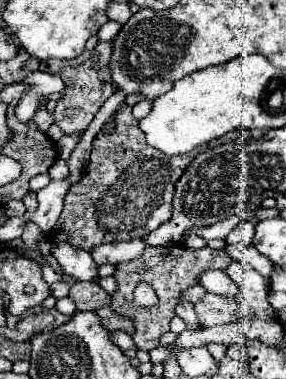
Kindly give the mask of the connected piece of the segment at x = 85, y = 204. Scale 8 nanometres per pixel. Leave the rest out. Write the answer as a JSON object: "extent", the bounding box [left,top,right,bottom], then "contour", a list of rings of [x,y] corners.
{"extent":[51,103,189,251],"contour":[[[123,103],[115,111],[115,127],[113,131],[101,131],[93,139],[91,161],[87,165],[87,173],[77,185],[69,187],[65,197],[65,207],[51,231],[53,241],[67,239],[71,245],[89,251],[93,245],[111,243],[111,241],[129,241],[137,237],[145,237],[155,231],[159,225],[167,223],[173,215],[171,199],[175,195],[175,183],[185,173],[189,165],[189,155],[165,155],[145,143],[145,135],[139,129],[139,121],[131,115],[131,107]]]}

